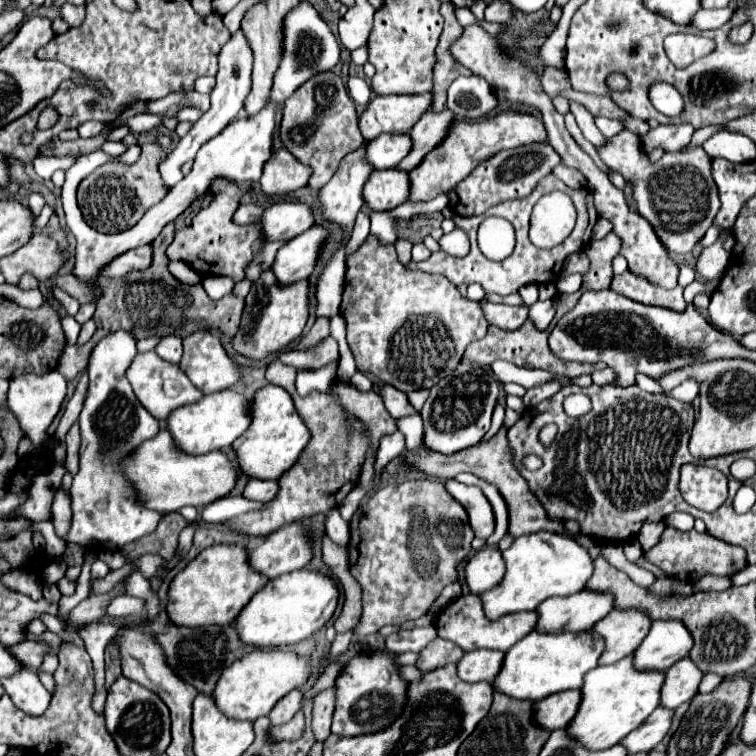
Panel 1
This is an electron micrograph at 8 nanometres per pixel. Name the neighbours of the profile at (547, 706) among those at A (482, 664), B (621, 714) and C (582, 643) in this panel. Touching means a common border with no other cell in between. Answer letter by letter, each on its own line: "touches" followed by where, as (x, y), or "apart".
A: apart
B: touches (577, 707)
C: touches (556, 692)

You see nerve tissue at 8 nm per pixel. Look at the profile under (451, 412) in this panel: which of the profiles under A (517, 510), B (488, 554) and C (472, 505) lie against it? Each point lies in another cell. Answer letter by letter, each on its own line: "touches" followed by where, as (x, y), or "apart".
A: touches (455, 451)
B: apart
C: apart

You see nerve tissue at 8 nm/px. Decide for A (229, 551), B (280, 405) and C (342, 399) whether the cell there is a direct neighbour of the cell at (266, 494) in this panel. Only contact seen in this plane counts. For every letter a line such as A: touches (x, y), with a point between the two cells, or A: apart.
A: apart
B: touches (264, 478)
C: touches (276, 493)

